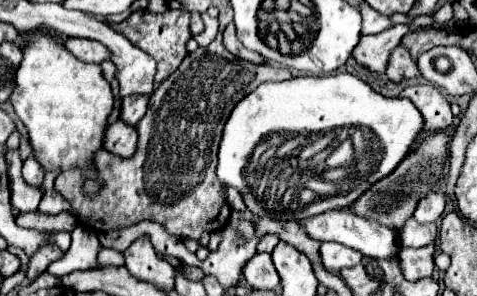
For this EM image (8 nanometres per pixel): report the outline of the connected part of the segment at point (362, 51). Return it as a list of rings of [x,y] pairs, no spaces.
[[[403,23],[403,25],[389,27],[379,35],[363,35],[359,41],[359,47],[355,47],[353,51],[353,57],[369,71],[383,73],[389,63],[391,51],[401,43],[401,37],[407,35],[409,31],[411,31],[409,25]]]

